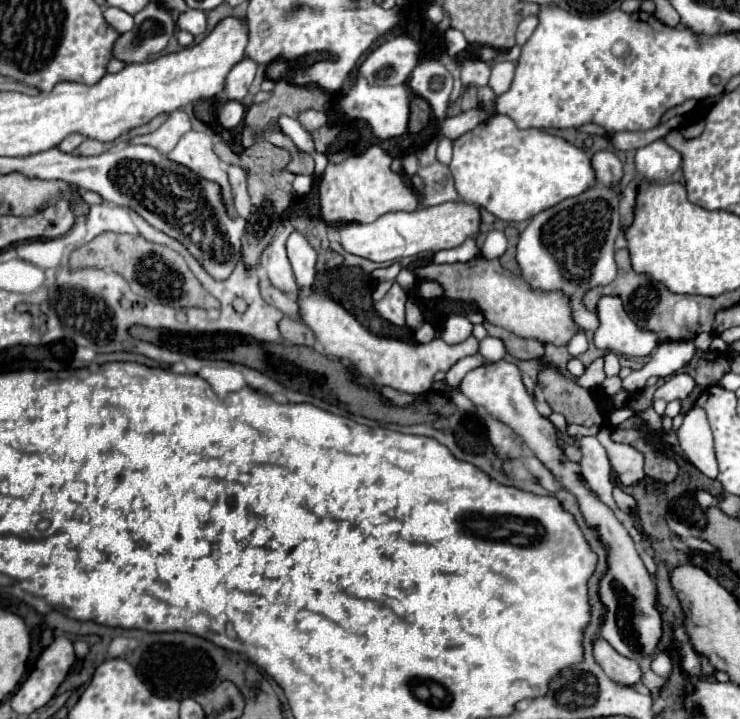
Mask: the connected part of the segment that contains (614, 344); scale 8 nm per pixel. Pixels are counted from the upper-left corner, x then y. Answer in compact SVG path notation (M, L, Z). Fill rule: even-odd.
M602 296L596 304L596 316L600 320L600 326L594 332L594 346L604 352L616 352L626 356L648 356L656 348L656 334L640 330L628 316L628 312L622 306L622 300L618 296Z

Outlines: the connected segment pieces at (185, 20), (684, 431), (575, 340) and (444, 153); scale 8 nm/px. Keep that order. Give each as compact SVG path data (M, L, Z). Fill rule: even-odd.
M186 10L186 12L182 12L180 16L178 16L178 20L176 20L176 28L180 28L180 30L186 30L186 32L190 32L190 34L202 34L204 32L204 28L206 28L206 14L202 12L202 10Z
M692 408L686 416L682 426L676 430L676 438L680 448L690 464L694 464L702 474L716 480L718 466L712 448L712 432L706 420L706 412L702 408Z
M580 330L580 332L576 332L574 336L572 336L572 340L568 342L568 352L572 354L572 356L580 356L582 352L586 352L586 348L588 348L588 340L586 340L586 334Z
M440 136L437 146L437 158L443 164L449 164L452 159L453 144L452 141L444 136Z

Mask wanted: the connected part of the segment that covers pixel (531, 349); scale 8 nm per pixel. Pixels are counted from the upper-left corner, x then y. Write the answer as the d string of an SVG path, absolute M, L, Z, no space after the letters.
M484 322L486 330L490 336L498 336L504 340L506 344L506 350L514 356L514 358L520 358L520 360L530 360L530 358L538 358L544 354L544 346L538 342L538 340L526 340L526 338L520 338L504 328L498 328L498 326L492 326L488 322Z

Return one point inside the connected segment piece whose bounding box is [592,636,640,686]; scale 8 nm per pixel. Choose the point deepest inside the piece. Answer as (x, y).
(623, 670)

